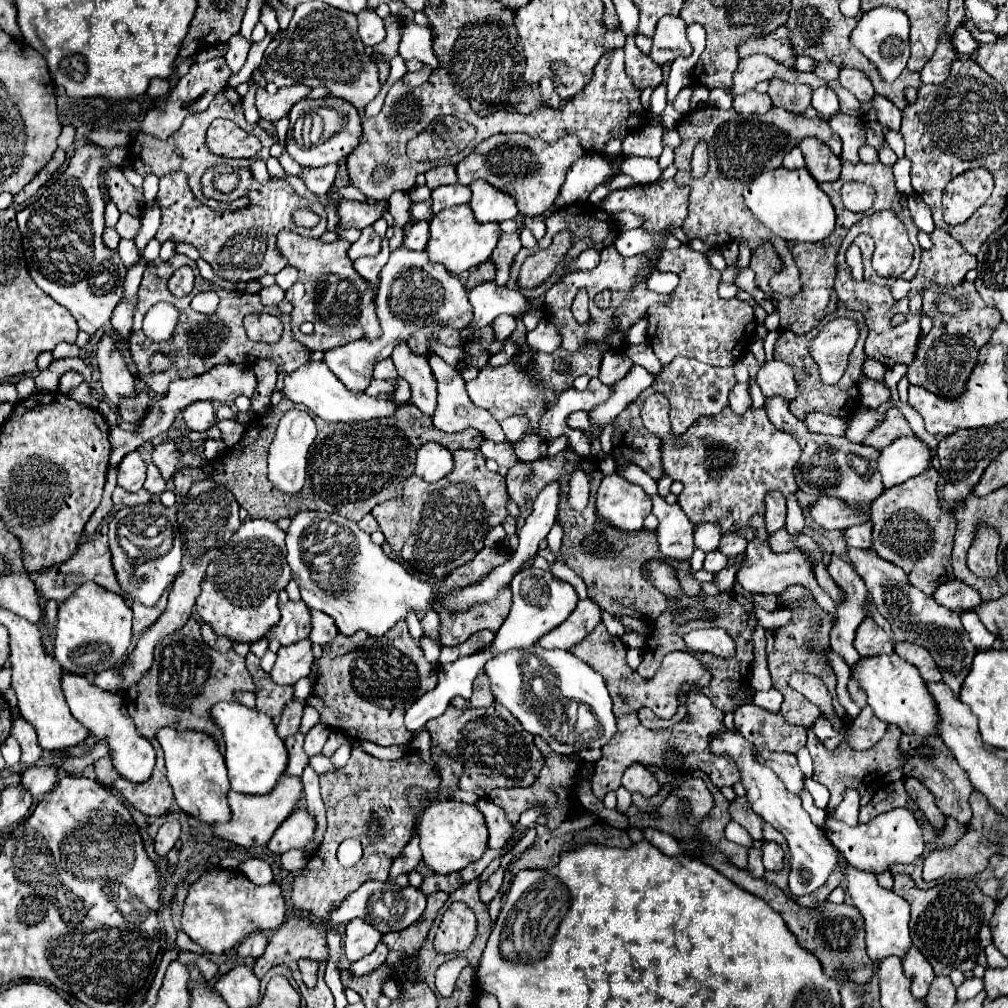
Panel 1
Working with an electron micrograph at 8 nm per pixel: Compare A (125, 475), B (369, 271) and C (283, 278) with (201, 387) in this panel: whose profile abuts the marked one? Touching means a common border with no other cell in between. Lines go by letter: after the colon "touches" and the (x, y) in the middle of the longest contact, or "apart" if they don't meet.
A: touches (124, 456)
B: apart
C: apart

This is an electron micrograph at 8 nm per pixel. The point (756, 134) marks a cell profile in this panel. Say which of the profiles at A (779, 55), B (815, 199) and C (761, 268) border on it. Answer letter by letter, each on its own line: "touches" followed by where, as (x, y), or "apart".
A: apart
B: touches (753, 214)
C: touches (778, 258)

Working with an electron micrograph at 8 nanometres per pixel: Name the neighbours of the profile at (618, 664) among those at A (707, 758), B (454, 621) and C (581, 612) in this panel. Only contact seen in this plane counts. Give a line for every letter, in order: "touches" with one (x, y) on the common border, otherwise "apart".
A: touches (627, 713)
B: apart
C: touches (586, 636)

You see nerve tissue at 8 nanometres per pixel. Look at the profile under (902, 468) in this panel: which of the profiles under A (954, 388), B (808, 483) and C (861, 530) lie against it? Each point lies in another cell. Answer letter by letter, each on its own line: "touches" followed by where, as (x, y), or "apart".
A: apart
B: touches (880, 471)
C: apart

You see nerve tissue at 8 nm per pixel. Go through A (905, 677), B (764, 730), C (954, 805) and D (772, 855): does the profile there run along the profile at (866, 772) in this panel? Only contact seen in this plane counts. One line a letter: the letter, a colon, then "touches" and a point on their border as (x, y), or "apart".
A: touches (897, 725)
B: touches (805, 737)
C: touches (921, 755)
D: apart

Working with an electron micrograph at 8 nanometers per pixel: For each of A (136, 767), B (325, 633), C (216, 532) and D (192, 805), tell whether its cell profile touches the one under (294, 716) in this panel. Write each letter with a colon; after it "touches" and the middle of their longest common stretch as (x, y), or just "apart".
A: apart
B: apart
C: apart
D: apart

